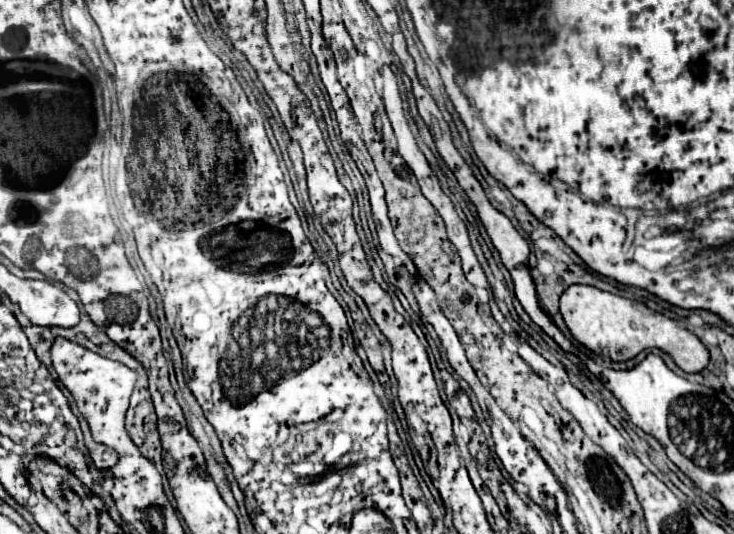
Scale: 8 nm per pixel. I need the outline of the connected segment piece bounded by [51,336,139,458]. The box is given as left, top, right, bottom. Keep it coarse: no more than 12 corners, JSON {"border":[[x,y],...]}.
{"border":[[61,336],[53,368],[93,440],[119,458],[135,372]]}

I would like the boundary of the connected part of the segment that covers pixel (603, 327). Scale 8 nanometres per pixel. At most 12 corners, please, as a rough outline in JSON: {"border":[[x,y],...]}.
{"border":[[569,286],[561,316],[577,342],[625,362],[647,348],[683,372],[709,364],[693,332],[644,303]]}

